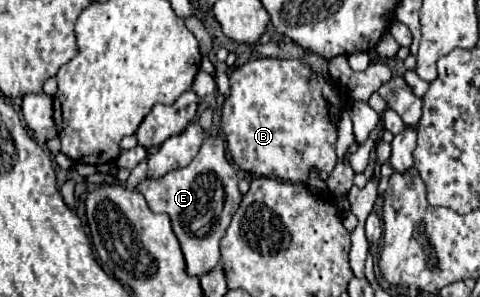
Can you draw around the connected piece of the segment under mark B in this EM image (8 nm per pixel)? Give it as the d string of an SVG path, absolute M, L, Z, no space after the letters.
M256 58L256 60L248 60L244 64L240 64L232 74L230 74L230 94L226 96L224 100L224 106L222 106L222 130L226 134L226 142L228 142L228 152L230 156L234 158L234 162L250 172L252 176L258 176L258 178L278 178L278 180L284 180L284 182L308 182L308 174L312 168L318 168L318 170L324 170L324 172L332 172L334 166L336 166L336 140L338 140L338 114L342 108L340 104L340 92L338 88L334 86L332 78L328 72L314 72L308 64L304 64L302 60L282 60L282 58Z

